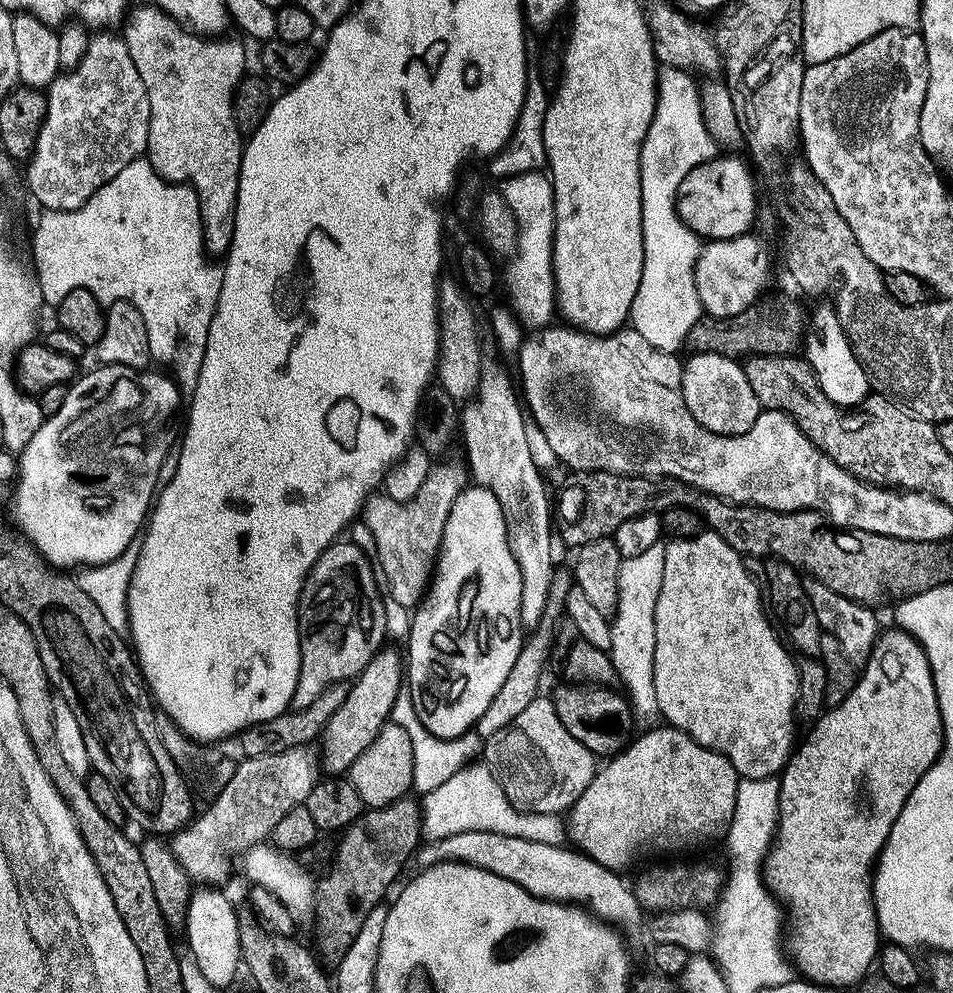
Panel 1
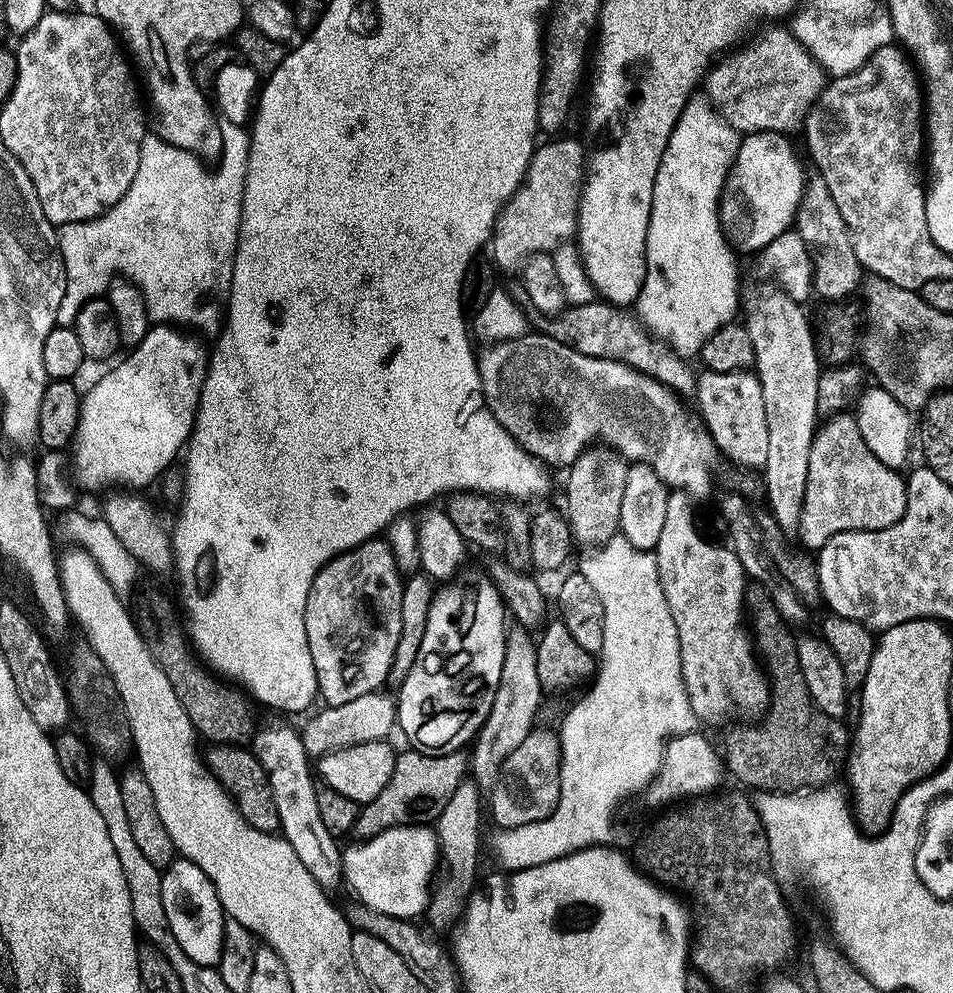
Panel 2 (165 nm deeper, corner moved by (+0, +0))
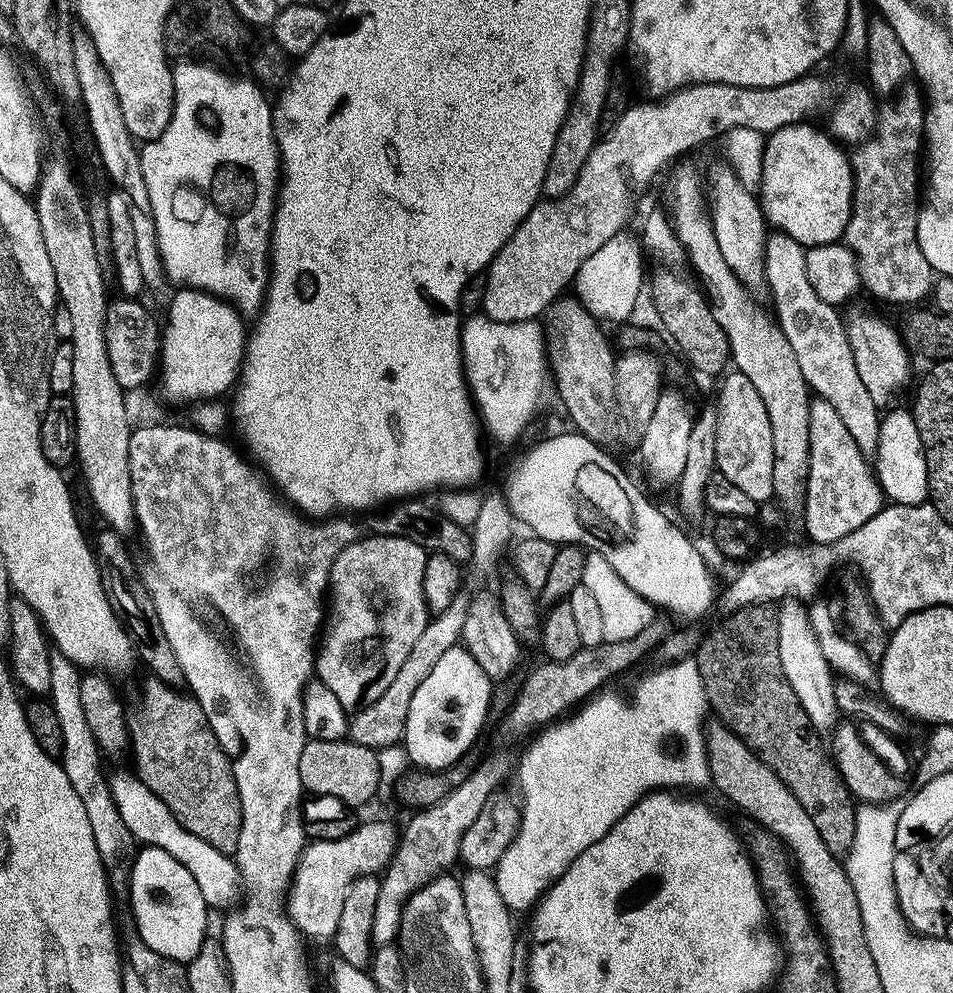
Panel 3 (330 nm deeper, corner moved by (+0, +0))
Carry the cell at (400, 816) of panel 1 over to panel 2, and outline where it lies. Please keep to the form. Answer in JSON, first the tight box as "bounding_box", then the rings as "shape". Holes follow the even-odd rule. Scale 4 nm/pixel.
{"bounding_box":[353,748,470,840],"shape":[[[406,748],[396,755],[394,771],[381,794],[363,805],[355,820],[353,835],[360,840],[372,839],[387,829],[406,824],[425,825],[438,819],[458,784],[470,770],[470,758],[465,751],[427,753]]]}

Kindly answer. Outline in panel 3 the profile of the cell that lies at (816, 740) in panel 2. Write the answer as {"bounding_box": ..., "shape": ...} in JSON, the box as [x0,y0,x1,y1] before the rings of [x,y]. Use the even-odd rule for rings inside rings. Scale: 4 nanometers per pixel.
{"bounding_box":[694,603,858,854],"shape":[[[756,603],[746,606],[734,614],[720,620],[720,624],[709,635],[702,639],[694,659],[699,666],[699,674],[709,707],[721,724],[725,724],[734,734],[756,752],[782,782],[802,802],[802,810],[810,814],[810,822],[818,826],[818,834],[822,834],[822,842],[837,854],[844,854],[851,849],[852,837],[858,830],[856,816],[852,813],[853,797],[845,788],[840,775],[834,769],[825,745],[820,745],[817,729],[813,728],[792,686],[783,674],[778,654],[777,609],[771,603]]]}

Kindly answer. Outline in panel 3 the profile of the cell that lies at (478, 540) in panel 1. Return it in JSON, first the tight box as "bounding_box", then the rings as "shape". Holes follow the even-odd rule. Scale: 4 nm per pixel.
{"bounding_box":[402,646,494,770],"shape":[[[464,646],[446,650],[434,670],[410,701],[410,712],[406,714],[402,747],[409,761],[420,770],[449,769],[456,761],[463,761],[465,753],[484,728],[484,719],[490,716],[490,705],[494,695],[494,684],[478,666],[471,653]]]}

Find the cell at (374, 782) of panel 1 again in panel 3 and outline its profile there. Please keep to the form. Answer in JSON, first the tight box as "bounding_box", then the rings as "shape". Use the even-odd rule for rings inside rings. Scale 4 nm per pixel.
{"bounding_box":[298,739,382,806],"shape":[[[305,739],[302,758],[298,758],[298,774],[304,792],[312,796],[333,796],[346,806],[368,804],[382,788],[380,758],[375,748],[343,740]]]}

